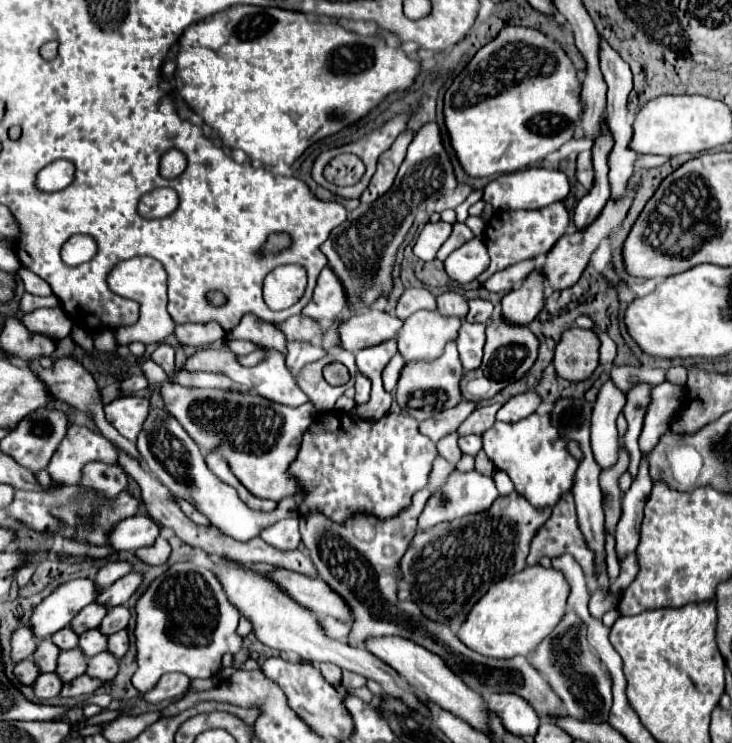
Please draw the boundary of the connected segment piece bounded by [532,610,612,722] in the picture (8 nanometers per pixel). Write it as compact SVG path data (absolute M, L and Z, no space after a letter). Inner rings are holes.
M572 610L566 612L556 630L546 636L532 658L532 666L550 682L550 688L562 700L564 710L580 720L606 722L612 706L612 678L602 660L586 640L586 624ZM570 622L570 624L566 624Z

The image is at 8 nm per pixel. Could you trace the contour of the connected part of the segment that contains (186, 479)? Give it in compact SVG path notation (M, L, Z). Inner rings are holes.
M150 408L150 414L146 416L146 422L138 434L136 448L140 452L140 458L146 462L148 470L178 498L188 500L196 510L204 512L212 526L220 528L224 534L236 538L236 540L250 540L258 536L258 532L264 526L274 524L280 518L298 516L298 502L302 502L300 494L280 500L278 508L274 512L256 512L250 510L236 494L236 490L228 484L224 484L218 476L210 472L210 468L204 462L202 450L196 446L196 442L186 434L186 430L178 424L178 420L166 410L166 408Z

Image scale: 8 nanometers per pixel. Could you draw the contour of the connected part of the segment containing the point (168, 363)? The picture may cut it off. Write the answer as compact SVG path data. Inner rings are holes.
M160 344L152 354L152 360L158 362L166 370L166 374L174 372L174 348L170 344Z

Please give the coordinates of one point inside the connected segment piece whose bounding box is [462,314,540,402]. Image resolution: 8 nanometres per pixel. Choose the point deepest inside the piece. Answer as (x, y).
(510, 351)

